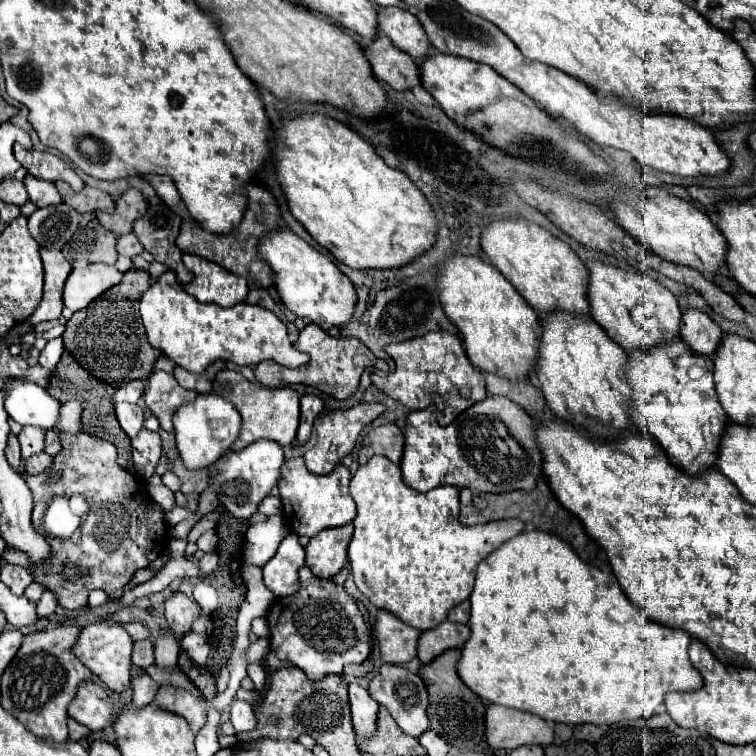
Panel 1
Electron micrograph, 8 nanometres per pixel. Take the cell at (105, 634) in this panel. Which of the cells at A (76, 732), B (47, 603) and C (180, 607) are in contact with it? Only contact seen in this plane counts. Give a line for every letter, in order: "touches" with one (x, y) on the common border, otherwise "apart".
A: apart
B: apart
C: apart

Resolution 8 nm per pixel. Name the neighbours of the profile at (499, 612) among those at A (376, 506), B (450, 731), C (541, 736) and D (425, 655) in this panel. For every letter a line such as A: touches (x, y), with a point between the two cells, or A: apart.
A: touches (488, 555)
B: touches (464, 682)
C: touches (522, 711)
D: touches (468, 636)

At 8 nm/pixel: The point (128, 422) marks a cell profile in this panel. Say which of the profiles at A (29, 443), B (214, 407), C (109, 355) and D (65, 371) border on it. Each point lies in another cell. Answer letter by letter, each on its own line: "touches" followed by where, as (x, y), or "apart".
A: apart
B: apart
C: apart
D: touches (120, 424)

